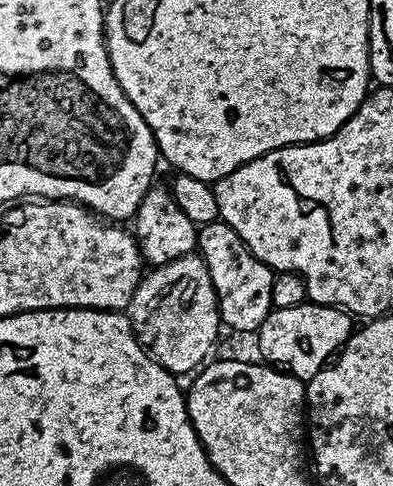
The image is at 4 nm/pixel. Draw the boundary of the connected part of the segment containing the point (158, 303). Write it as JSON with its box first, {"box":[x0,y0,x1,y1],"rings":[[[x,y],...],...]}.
{"box":[127,253,221,376],"rings":[[[191,253],[150,269],[134,292],[127,309],[127,317],[139,344],[149,352],[151,359],[157,361],[167,372],[182,376],[181,374],[190,375],[196,371],[208,359],[207,354],[213,346],[219,328],[221,329],[216,291],[213,290],[212,278],[202,256]]]}

